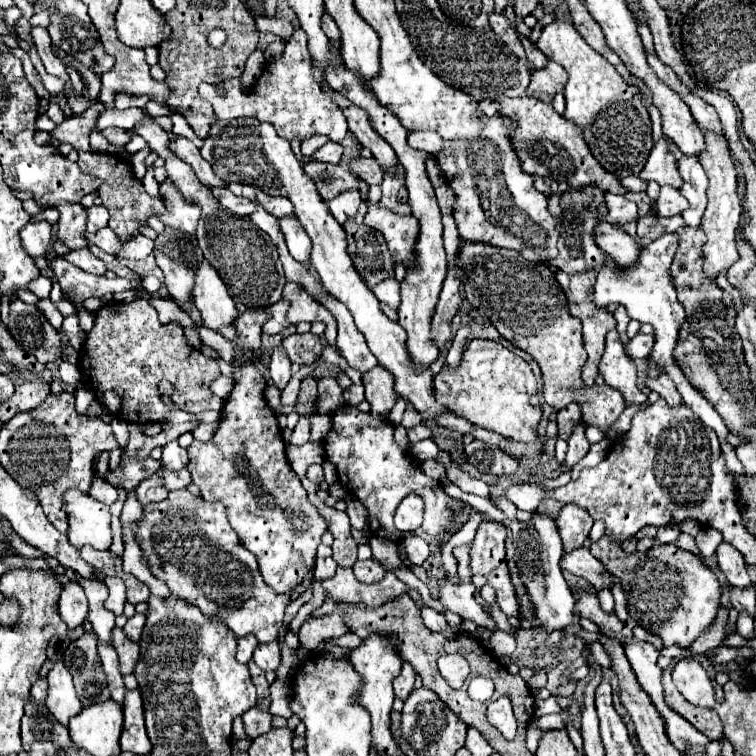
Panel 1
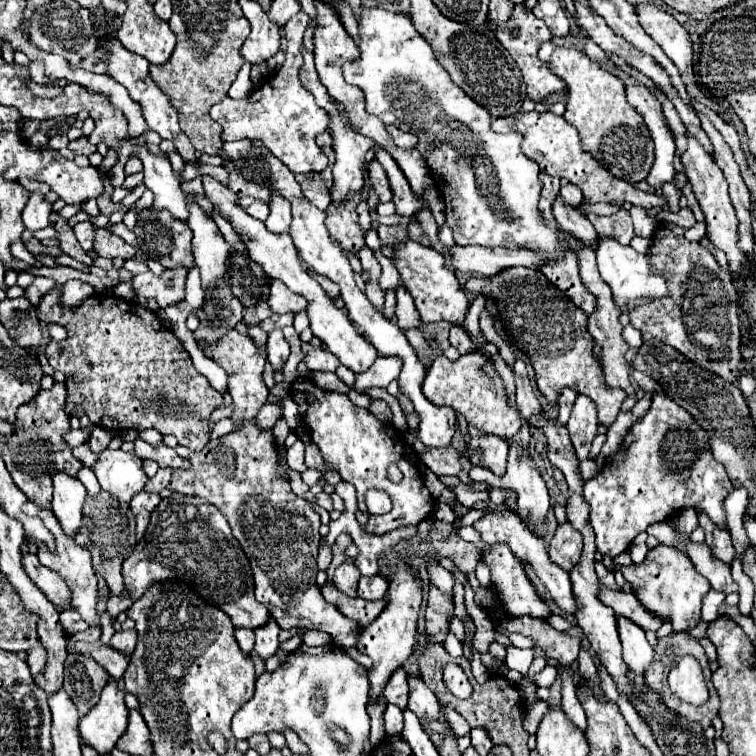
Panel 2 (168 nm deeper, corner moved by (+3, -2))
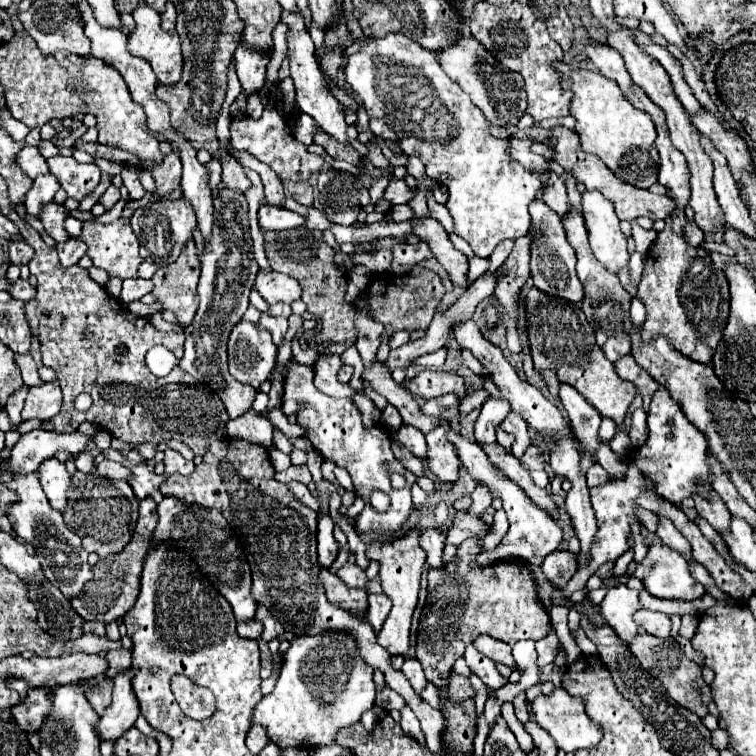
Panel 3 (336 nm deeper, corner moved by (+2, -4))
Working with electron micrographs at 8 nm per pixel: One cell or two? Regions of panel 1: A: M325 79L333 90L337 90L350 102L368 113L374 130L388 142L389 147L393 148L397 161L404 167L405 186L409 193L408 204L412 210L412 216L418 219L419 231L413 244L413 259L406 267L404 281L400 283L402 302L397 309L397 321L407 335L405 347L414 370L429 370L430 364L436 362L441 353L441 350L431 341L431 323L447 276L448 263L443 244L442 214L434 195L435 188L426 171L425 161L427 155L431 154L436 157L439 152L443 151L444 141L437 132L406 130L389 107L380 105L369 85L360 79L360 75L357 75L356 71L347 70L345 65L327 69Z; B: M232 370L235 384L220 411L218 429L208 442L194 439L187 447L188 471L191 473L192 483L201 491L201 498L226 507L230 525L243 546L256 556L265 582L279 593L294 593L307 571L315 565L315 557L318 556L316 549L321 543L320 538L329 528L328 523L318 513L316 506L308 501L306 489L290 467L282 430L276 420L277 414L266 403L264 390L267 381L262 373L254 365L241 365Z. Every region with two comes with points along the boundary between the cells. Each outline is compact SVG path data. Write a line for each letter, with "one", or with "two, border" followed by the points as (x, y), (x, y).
A: two, border (409, 132), (406, 137), (407, 143), (411, 147), (424, 151), (427, 154)
B: one

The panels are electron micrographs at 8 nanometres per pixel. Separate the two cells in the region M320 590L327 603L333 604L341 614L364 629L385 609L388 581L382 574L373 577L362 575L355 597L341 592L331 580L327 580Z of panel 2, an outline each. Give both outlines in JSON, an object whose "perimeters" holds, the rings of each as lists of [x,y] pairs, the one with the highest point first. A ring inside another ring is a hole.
{"perimeters":[[[[382,574],[373,577],[362,575],[359,579],[357,596],[365,601],[375,602],[385,599],[388,590],[388,581]]],[[[327,580],[320,590],[327,603],[333,604],[341,614],[357,622],[362,629],[374,622],[375,618],[385,609],[386,600],[371,602],[365,601],[359,596],[349,596],[335,587],[331,580]]]]}

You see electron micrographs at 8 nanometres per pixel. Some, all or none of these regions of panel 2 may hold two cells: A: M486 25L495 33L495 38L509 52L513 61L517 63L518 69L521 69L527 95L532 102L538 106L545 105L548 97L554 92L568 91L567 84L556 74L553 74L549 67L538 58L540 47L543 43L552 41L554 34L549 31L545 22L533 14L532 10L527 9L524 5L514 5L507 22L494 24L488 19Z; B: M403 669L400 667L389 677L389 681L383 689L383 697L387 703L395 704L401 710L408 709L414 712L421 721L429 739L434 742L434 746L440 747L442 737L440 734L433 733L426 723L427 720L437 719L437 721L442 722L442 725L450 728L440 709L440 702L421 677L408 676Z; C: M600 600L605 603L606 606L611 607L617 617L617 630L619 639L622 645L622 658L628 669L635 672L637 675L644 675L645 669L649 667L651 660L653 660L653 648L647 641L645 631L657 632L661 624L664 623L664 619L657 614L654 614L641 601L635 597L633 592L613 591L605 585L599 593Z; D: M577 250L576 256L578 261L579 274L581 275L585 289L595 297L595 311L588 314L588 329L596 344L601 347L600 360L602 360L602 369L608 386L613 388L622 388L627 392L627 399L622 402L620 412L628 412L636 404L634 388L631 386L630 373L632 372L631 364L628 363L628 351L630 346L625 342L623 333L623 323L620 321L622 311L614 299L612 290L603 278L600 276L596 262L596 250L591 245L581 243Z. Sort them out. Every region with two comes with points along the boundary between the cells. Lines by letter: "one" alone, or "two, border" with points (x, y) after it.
A: one
B: two, border (408, 676), (406, 678), (409, 689), (407, 708)
C: two, border (616, 615), (621, 614), (636, 623), (644, 631)
D: one

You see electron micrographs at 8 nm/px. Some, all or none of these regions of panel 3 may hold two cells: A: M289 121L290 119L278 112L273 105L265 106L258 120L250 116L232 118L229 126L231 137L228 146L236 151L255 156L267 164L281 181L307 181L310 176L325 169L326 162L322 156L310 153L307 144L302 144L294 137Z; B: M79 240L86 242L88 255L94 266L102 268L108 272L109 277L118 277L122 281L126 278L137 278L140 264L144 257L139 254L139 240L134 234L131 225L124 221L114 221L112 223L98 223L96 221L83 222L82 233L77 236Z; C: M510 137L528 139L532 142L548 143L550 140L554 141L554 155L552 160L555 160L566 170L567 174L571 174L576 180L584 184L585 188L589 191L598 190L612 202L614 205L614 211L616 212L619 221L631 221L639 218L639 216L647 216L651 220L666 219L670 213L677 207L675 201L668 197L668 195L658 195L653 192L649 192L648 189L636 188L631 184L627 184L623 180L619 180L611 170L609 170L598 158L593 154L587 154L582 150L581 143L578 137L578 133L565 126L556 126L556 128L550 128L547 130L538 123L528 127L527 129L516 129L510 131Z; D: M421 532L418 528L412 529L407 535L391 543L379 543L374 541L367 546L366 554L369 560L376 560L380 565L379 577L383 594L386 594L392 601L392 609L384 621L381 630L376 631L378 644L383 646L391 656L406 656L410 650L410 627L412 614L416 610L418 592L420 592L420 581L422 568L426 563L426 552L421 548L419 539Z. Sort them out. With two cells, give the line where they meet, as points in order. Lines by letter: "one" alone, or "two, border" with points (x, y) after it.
A: one
B: one
C: one
D: one

